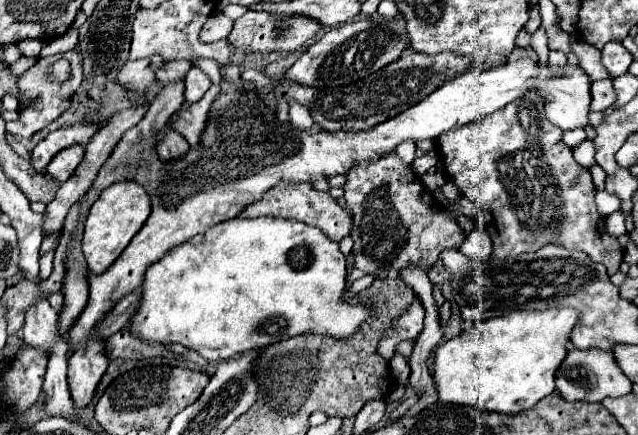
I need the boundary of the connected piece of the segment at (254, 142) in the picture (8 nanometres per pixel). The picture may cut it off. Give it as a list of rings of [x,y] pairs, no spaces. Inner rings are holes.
[[[520,58],[504,66],[466,72],[446,82],[444,86],[440,86],[436,92],[432,92],[428,98],[424,98],[416,106],[364,132],[344,132],[344,130],[306,132],[292,126],[290,122],[280,122],[276,118],[276,110],[268,106],[266,102],[262,102],[258,94],[242,92],[242,88],[228,88],[226,94],[224,92],[218,94],[218,98],[212,102],[208,124],[200,136],[200,142],[194,146],[194,160],[190,160],[192,158],[192,150],[190,150],[188,154],[172,162],[160,160],[154,148],[156,144],[154,136],[170,120],[170,114],[174,114],[178,106],[182,106],[184,78],[172,84],[162,84],[160,92],[154,96],[150,110],[146,112],[142,122],[138,122],[134,128],[130,128],[122,136],[122,140],[112,150],[110,158],[104,162],[98,176],[94,178],[90,190],[80,198],[78,228],[72,232],[72,240],[66,248],[66,258],[64,258],[66,276],[62,282],[64,308],[60,310],[58,329],[60,335],[67,341],[68,331],[76,322],[70,330],[70,340],[68,340],[68,346],[74,348],[72,356],[68,358],[70,362],[68,386],[70,386],[74,406],[84,408],[90,404],[104,372],[108,370],[104,340],[90,336],[92,326],[96,326],[120,298],[136,290],[144,280],[146,268],[154,264],[158,258],[162,258],[170,248],[194,238],[196,234],[202,234],[214,224],[236,218],[240,212],[244,212],[250,204],[258,202],[270,188],[274,188],[282,180],[298,184],[298,182],[314,182],[320,178],[330,178],[336,174],[346,174],[350,168],[354,168],[360,162],[372,162],[394,152],[396,146],[406,140],[412,140],[412,142],[436,140],[440,134],[452,128],[460,128],[468,122],[476,122],[504,108],[506,104],[514,102],[526,90],[538,90],[538,94],[542,94],[548,108],[548,120],[552,120],[554,126],[562,130],[588,128],[590,126],[588,122],[590,84],[592,82],[582,68],[570,68],[570,66],[550,68],[548,64],[540,66],[532,58]],[[120,180],[136,180],[148,192],[148,196],[152,198],[152,214],[142,226],[142,230],[126,246],[122,256],[112,264],[112,268],[108,268],[101,275],[90,274],[88,278],[86,260],[80,250],[84,220],[94,200],[98,200],[100,192]]]

